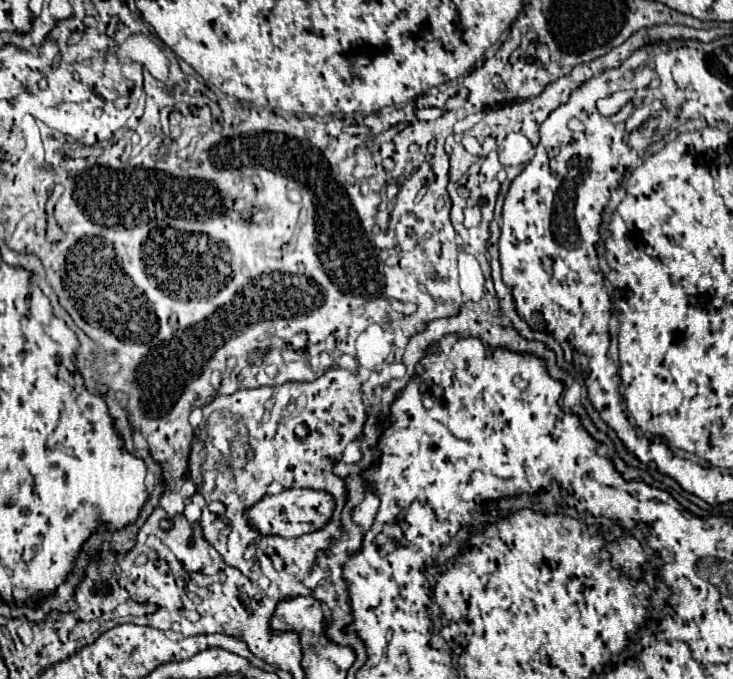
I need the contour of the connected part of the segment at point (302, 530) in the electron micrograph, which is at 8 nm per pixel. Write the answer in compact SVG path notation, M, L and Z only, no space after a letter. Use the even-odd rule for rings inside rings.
M283 490L277 496L265 496L253 508L247 510L251 524L261 534L279 534L283 538L303 536L315 530L321 530L335 510L335 498L329 492L315 492L315 490Z

